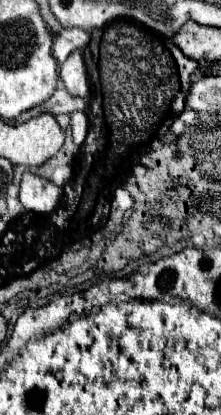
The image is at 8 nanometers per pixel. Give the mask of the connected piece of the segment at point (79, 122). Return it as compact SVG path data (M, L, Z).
M74 111L70 115L72 121L72 139L76 145L82 145L82 139L86 137L86 129L88 129L88 119L84 111Z

